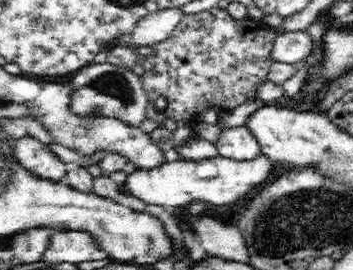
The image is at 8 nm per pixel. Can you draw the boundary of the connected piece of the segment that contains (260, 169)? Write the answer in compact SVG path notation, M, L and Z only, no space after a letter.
M263 153L257 159L243 161L221 156L204 160L180 159L166 162L155 169L135 170L127 176L123 185L119 185L119 192L129 192L147 205L150 203L161 205L168 210L187 205L191 201L227 205L257 193L259 187L268 183L269 179L273 179L281 169L280 163L276 164Z

